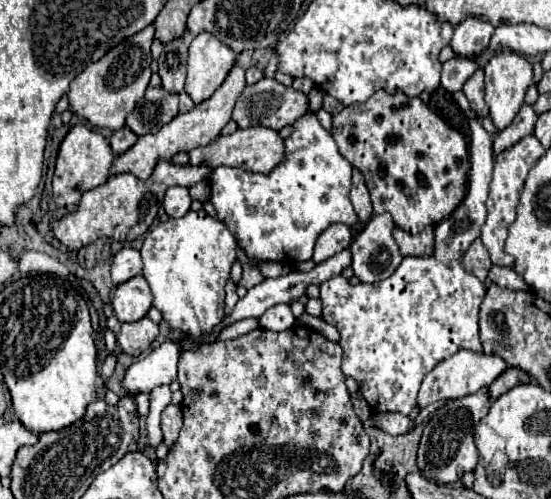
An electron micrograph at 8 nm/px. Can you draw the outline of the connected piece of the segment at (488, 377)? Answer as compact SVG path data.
M460 350L448 358L444 358L440 364L436 364L434 370L430 370L426 374L426 378L422 380L420 392L418 392L418 406L424 408L432 402L440 402L440 400L454 400L454 398L462 398L468 394L474 394L482 388L488 388L504 370L508 368L508 362L492 352L492 354L484 354L484 352L472 352L472 350Z

